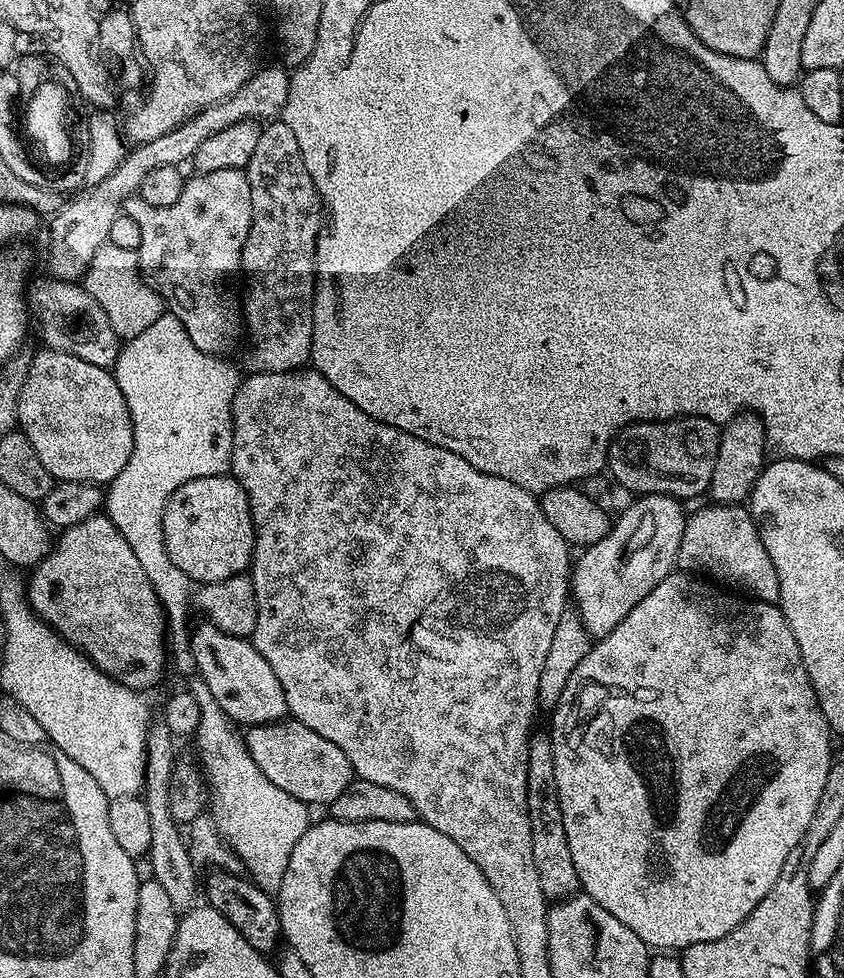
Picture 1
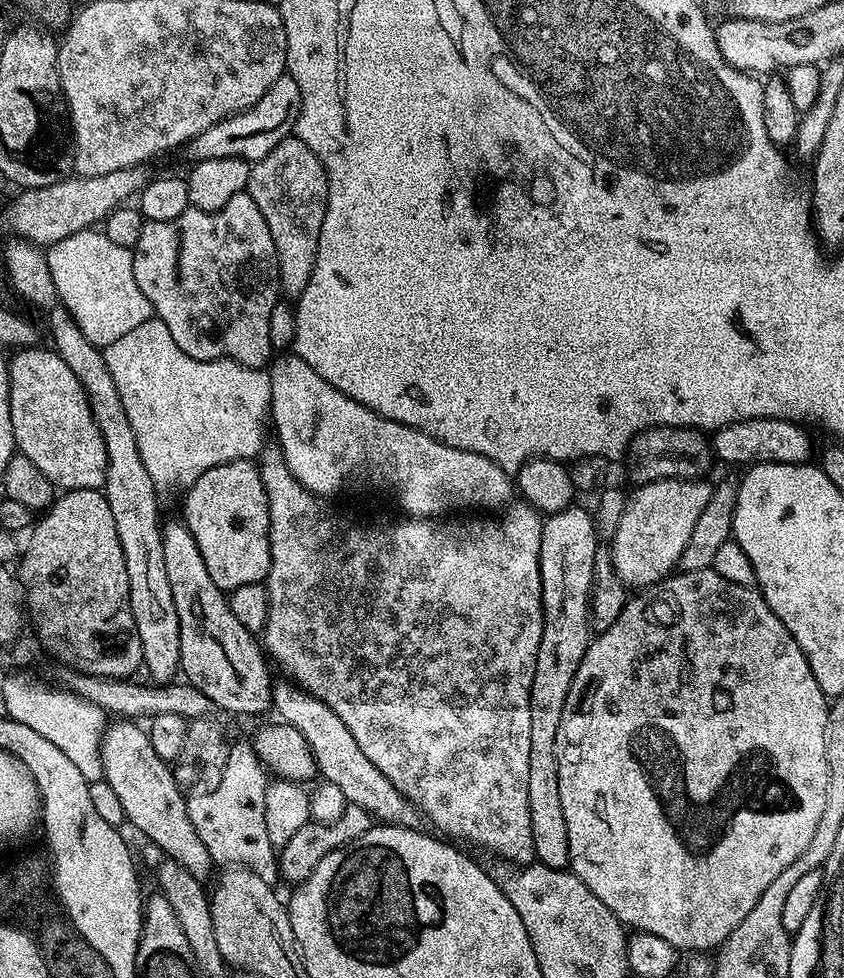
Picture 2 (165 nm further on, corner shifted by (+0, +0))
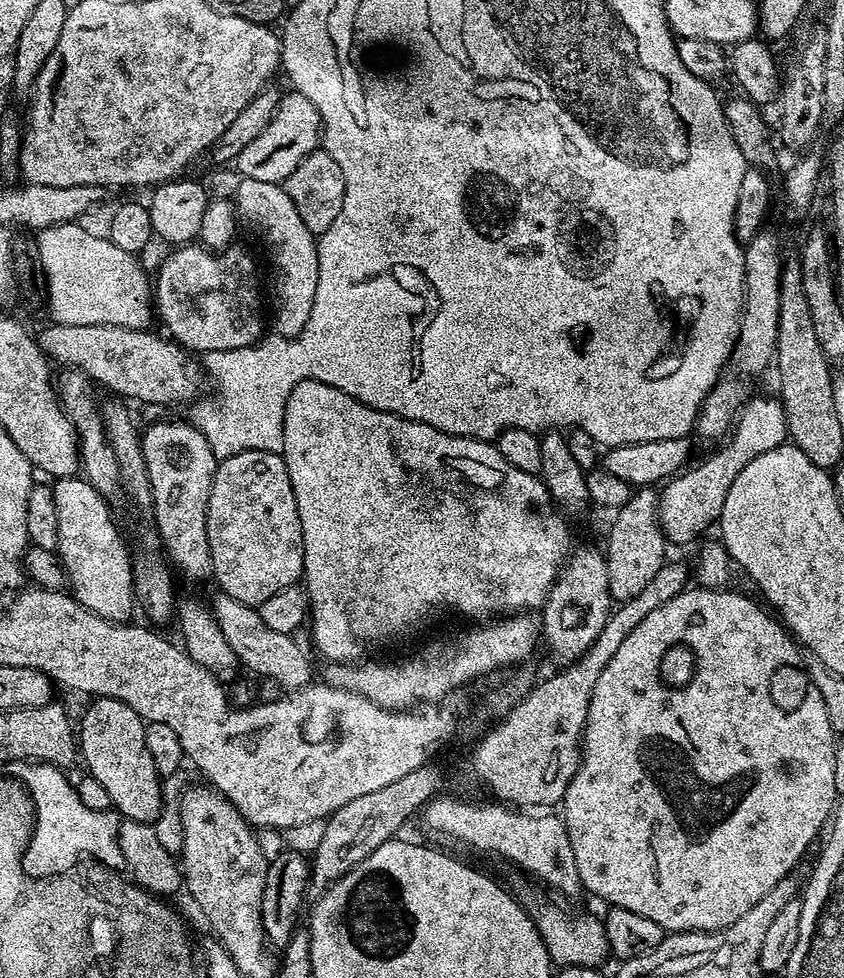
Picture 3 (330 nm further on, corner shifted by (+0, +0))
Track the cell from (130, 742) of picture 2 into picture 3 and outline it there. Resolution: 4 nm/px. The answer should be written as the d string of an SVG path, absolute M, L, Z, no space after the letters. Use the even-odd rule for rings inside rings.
M101 696L93 699L84 712L80 724L78 720L78 752L87 775L102 782L106 794L110 794L112 808L125 820L152 824L160 817L160 784L162 777L154 770L150 750L146 750L145 720L126 702Z

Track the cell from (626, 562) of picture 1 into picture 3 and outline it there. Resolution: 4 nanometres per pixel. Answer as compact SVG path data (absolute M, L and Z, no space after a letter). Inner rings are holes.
M775 395L755 396L744 401L744 407L724 442L728 444L721 443L721 448L713 456L706 457L697 468L681 471L659 489L660 528L671 543L672 540L676 544L699 541L705 535L703 532L719 521L722 506L726 506L726 494L730 494L730 486L734 486L734 478L738 478L758 454L766 454L766 450L774 450L789 439L786 414L780 400Z

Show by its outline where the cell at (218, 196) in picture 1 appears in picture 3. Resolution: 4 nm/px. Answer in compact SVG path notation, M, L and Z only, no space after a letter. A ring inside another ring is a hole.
M196 242L182 244L169 251L156 276L154 272L155 315L168 327L167 335L189 353L238 350L265 335L256 264L246 249L236 247L214 253Z

